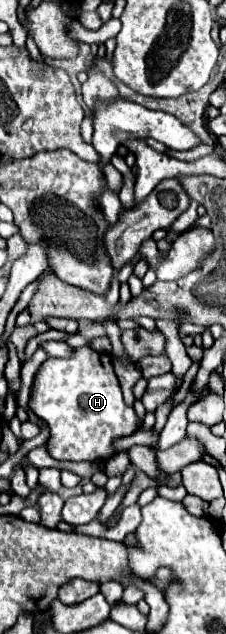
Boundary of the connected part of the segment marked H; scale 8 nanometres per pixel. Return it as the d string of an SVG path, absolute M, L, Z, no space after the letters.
M80 347L68 359L54 359L42 363L34 379L34 397L30 409L46 421L50 429L50 439L46 443L48 455L56 461L92 461L102 463L114 455L114 439L128 437L140 429L140 419L134 407L128 407L122 399L122 389L112 367L112 359L106 353L98 353L90 347Z

